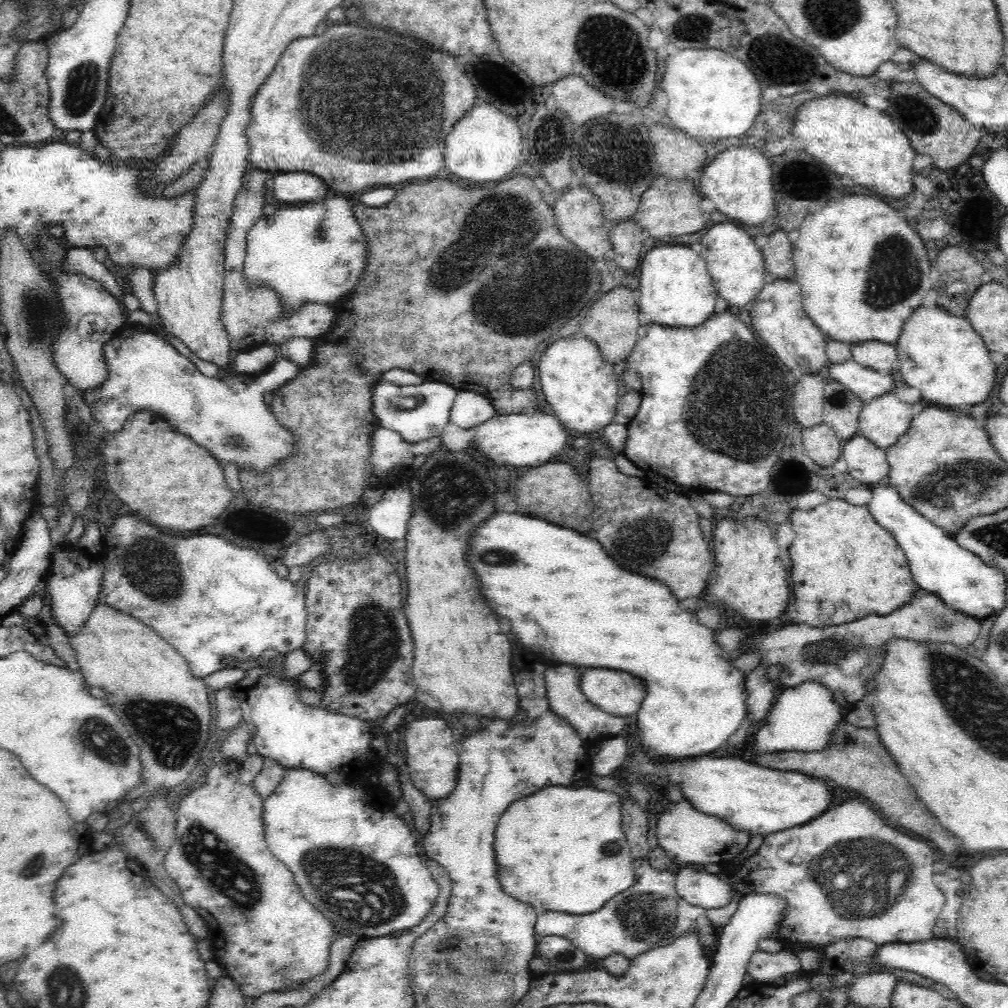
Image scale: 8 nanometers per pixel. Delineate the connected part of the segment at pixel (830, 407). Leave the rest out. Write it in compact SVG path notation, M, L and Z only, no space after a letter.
M826 381L824 385L824 400L823 400L823 423L831 426L835 430L836 436L842 441L848 441L852 436L856 435L858 430L858 414L863 407L863 402L857 396L850 392L844 385L838 381Z

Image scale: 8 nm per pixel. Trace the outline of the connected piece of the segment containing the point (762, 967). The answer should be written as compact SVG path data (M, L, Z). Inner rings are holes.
M758 950L750 957L747 966L748 974L758 983L772 983L780 976L798 973L800 970L801 964L798 957L786 950L775 954Z

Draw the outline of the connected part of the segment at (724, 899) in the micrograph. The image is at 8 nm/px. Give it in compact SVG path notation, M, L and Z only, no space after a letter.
M676 868L676 893L693 905L722 908L736 896L730 880L722 880L718 874L700 872L692 868Z

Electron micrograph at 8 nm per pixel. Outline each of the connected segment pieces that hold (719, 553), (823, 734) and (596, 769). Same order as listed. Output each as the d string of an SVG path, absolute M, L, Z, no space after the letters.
M758 516L723 518L714 521L710 548L715 567L708 578L708 592L720 598L728 608L734 608L748 622L774 620L788 606L788 588L784 582L784 567L778 564L775 536Z
M806 680L806 682L794 688L785 688L782 694L778 694L778 698L774 700L774 706L767 714L766 724L762 728L766 730L758 730L756 732L756 746L754 746L754 754L758 757L767 753L774 753L778 750L784 754L784 750L792 750L795 752L822 752L829 747L833 734L840 723L846 723L850 704L840 705L835 700L835 695L831 692L831 688L823 686L817 680Z
M623 734L608 737L600 744L588 748L587 756L592 774L598 776L608 776L612 772L616 774L616 770L628 756L627 738Z

